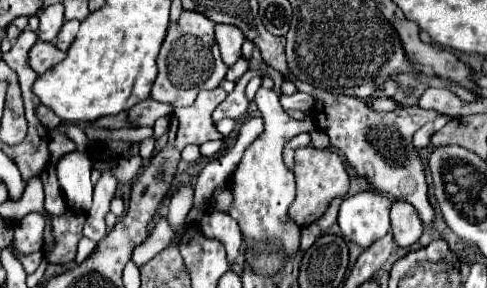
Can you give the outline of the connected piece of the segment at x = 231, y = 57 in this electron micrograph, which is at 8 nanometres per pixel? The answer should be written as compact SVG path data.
M217 24L215 38L221 48L221 58L227 66L233 66L241 58L241 44L245 40L243 32L231 24Z

